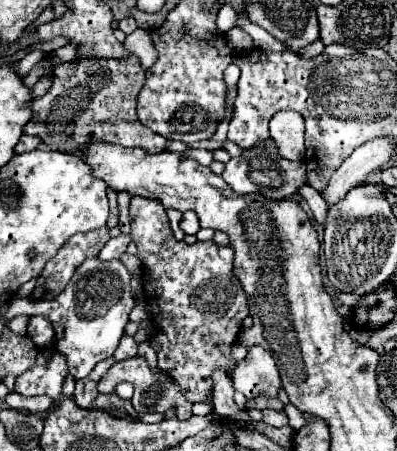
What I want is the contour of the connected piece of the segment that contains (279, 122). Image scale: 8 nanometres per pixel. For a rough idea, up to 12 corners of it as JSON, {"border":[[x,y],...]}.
{"border":[[292,110],[269,122],[271,138],[285,160],[305,155],[305,122]]}

